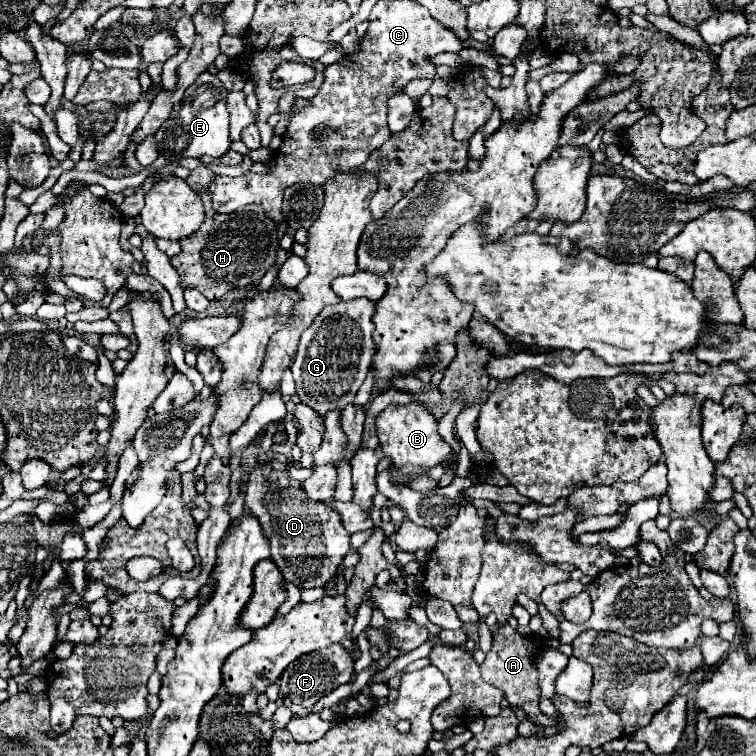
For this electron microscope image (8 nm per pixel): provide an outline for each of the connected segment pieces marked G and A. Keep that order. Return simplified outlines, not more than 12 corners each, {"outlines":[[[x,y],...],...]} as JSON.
{"outlines":[[[374,302],[324,308],[292,374],[320,416],[354,402],[372,366]],[[510,624],[496,626],[492,650],[480,664],[488,684],[510,708],[536,724],[554,722],[538,708],[534,656],[542,642]]]}

